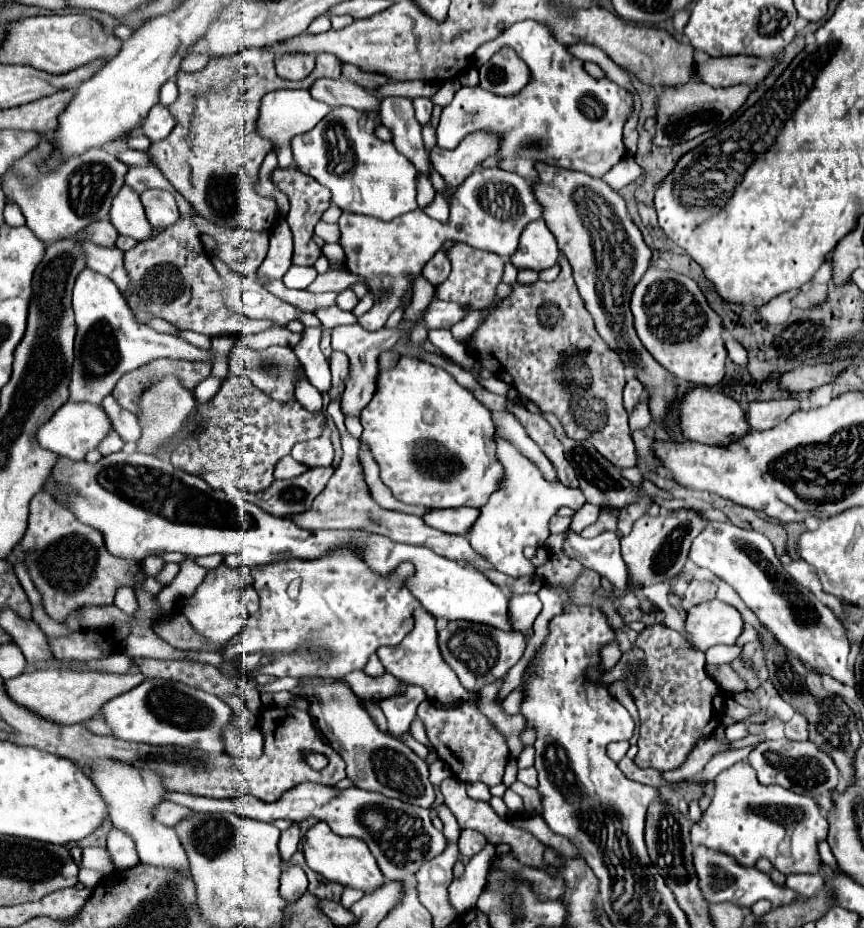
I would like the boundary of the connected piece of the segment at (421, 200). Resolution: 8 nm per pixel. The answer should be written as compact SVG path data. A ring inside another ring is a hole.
M417 173L417 203L419 203L419 207L429 205L433 201L433 195L435 195L435 189L429 181L429 175Z

